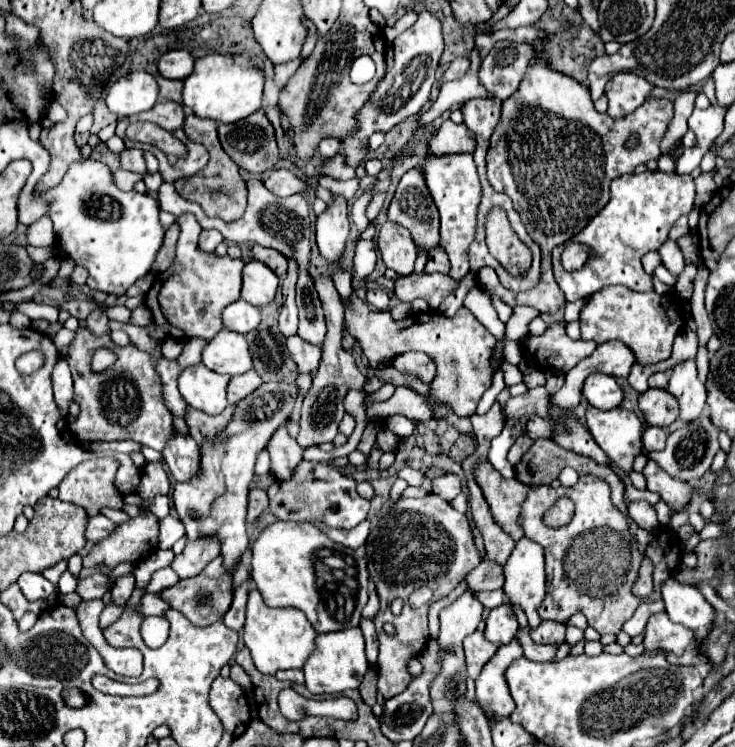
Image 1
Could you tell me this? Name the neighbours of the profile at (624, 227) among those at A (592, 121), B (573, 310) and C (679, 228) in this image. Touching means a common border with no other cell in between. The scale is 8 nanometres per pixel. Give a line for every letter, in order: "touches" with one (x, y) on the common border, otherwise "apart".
A: touches (605, 206)
B: touches (578, 299)
C: touches (673, 224)

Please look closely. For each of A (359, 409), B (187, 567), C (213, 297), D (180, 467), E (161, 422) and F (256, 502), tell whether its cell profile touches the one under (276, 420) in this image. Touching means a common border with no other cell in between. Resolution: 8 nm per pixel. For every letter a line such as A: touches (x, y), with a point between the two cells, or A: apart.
A: apart
B: touches (209, 536)
C: apart
D: touches (200, 468)
E: apart
F: touches (246, 508)

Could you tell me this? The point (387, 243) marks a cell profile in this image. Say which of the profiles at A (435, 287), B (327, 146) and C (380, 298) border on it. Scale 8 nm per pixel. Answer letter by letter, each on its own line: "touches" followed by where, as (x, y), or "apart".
A: touches (406, 275)
B: apart
C: apart

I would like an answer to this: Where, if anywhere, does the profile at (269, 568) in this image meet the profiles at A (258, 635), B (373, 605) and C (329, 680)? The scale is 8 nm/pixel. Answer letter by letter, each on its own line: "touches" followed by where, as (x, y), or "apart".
A: touches (286, 607)
B: touches (367, 601)
C: touches (339, 630)

